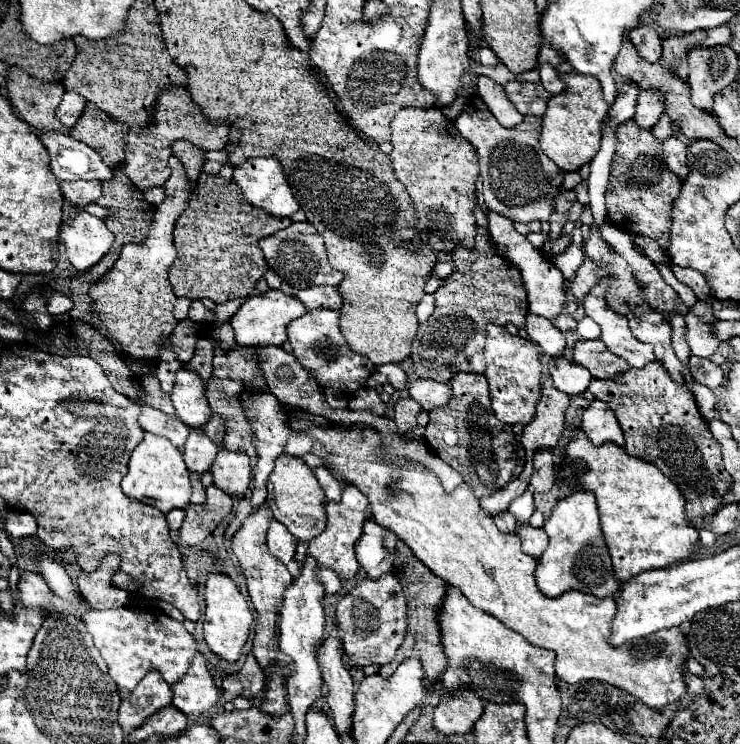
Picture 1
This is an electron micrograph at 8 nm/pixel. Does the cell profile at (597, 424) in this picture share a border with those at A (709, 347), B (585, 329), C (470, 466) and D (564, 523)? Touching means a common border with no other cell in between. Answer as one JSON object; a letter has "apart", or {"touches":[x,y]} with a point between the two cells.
{"A":"apart","B":"apart","C":"apart","D":"apart"}

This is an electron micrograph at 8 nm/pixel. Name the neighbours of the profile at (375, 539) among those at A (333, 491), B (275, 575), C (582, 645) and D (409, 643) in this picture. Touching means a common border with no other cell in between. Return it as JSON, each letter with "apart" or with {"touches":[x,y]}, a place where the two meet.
{"A":"apart","B":"apart","C":{"touches":[383,526]},"D":{"touches":[394,555]}}

